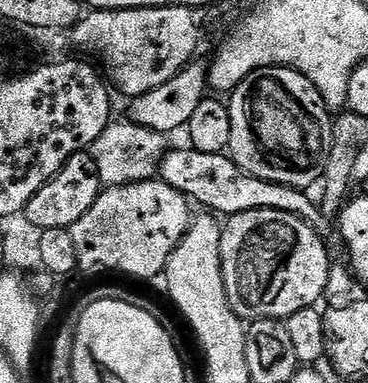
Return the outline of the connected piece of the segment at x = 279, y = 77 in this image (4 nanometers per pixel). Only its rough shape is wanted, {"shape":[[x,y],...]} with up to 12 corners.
{"shape":[[270,66],[230,91],[229,157],[307,190],[333,114],[301,72]]}

